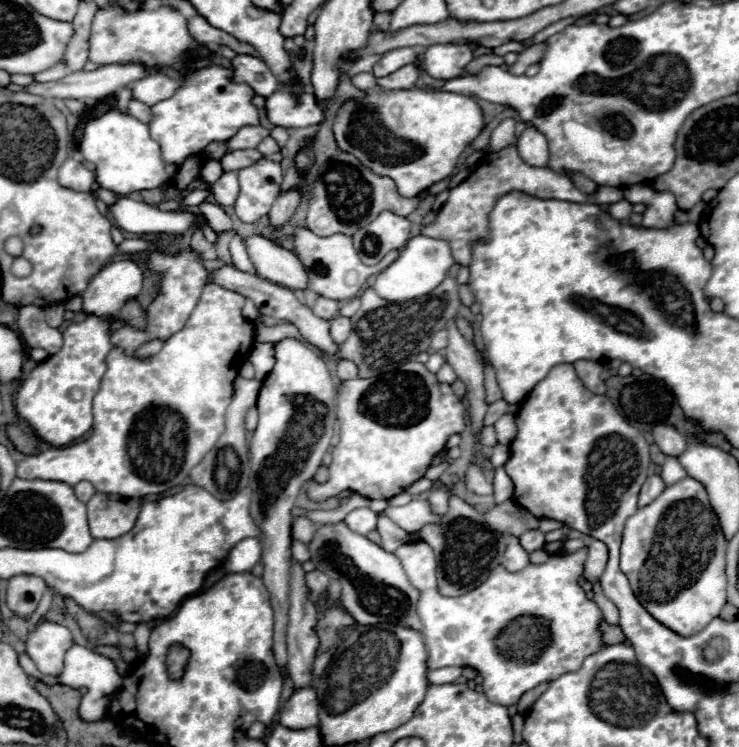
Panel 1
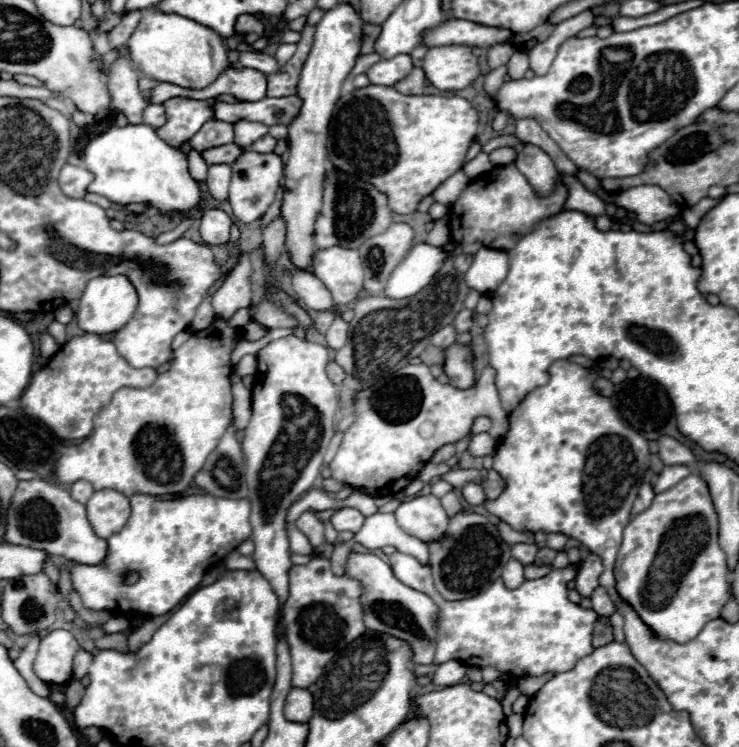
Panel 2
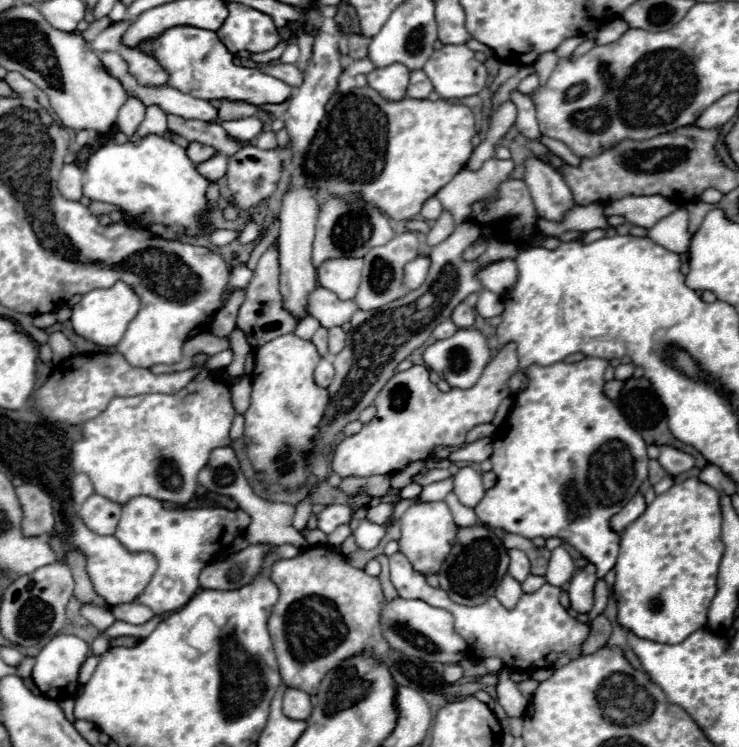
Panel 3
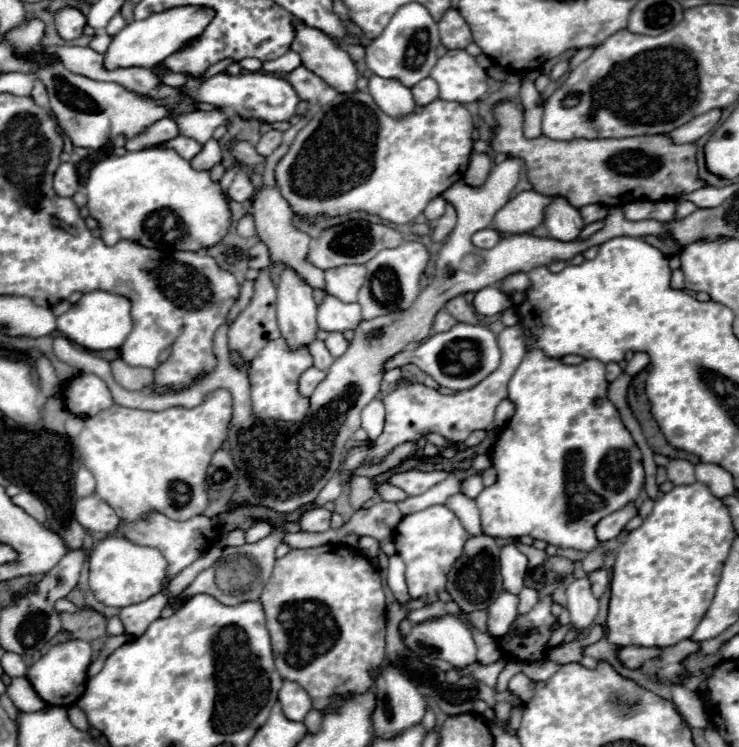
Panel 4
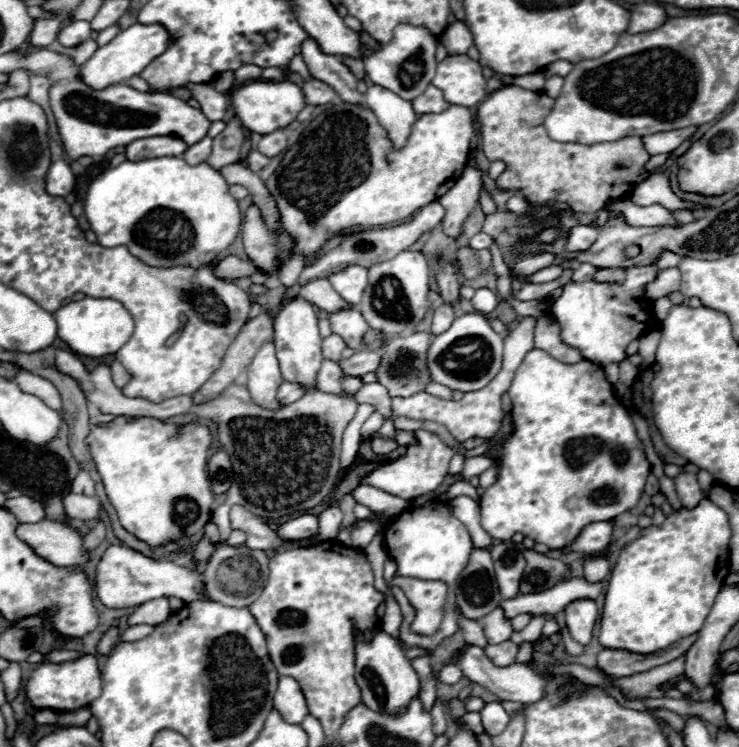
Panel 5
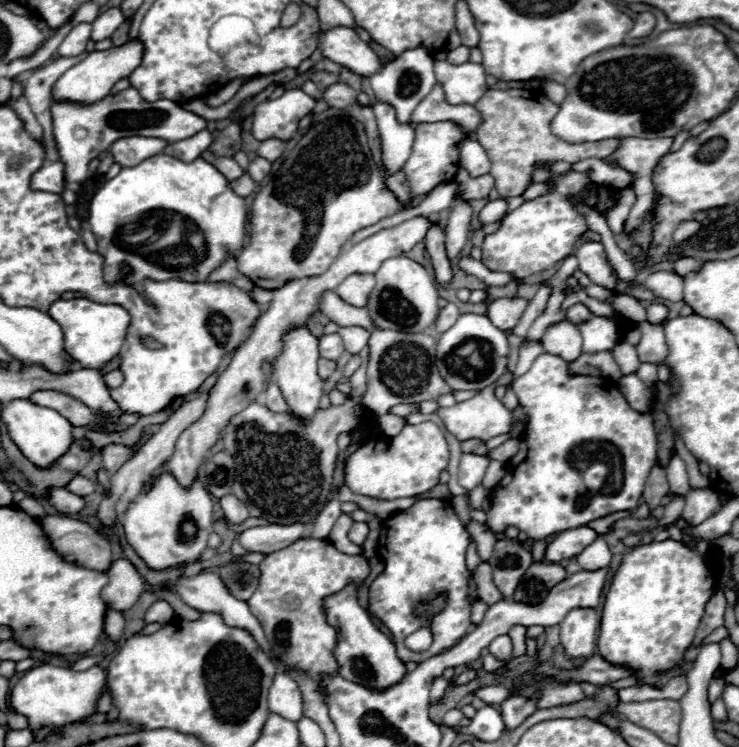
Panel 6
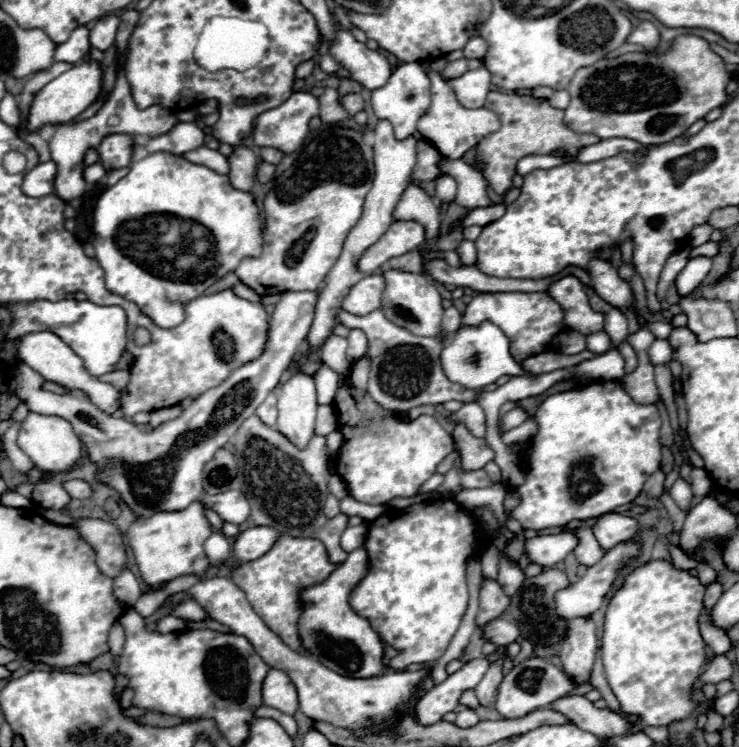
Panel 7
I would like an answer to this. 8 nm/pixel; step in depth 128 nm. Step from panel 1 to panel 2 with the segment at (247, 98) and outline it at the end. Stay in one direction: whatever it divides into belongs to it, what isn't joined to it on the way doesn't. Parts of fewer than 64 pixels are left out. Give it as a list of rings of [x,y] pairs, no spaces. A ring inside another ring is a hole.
[[[170,98],[164,102],[166,124],[156,130],[156,134],[170,146],[180,148],[188,142],[204,122],[214,120],[214,102],[210,100],[192,100],[192,98]]]

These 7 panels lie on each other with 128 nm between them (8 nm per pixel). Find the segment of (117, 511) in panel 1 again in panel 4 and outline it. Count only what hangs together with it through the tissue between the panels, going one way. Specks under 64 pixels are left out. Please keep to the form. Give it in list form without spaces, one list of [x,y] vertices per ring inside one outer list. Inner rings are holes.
[[[98,496],[80,498],[76,502],[74,516],[90,532],[114,534],[118,524],[120,524],[120,518],[116,516],[116,512],[104,500],[100,500]],[[98,508],[100,508],[100,512],[98,512]]]

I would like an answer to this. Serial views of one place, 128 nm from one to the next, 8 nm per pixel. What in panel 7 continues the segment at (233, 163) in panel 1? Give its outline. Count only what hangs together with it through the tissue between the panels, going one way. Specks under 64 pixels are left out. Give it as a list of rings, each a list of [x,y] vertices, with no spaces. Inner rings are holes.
[[[110,134],[110,136],[106,136],[102,140],[102,144],[98,146],[100,162],[104,164],[106,170],[130,166],[132,154],[134,154],[134,144],[136,144],[134,136],[128,136],[128,134]]]

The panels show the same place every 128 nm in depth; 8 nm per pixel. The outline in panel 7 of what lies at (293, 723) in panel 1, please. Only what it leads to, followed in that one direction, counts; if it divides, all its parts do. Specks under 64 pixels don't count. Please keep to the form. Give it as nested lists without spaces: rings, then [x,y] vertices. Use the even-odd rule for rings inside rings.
[[[272,668],[264,680],[262,686],[262,696],[264,696],[264,704],[270,708],[276,708],[284,714],[294,716],[294,712],[298,710],[298,694],[296,694],[296,686],[292,684],[292,680],[288,678],[286,672]]]

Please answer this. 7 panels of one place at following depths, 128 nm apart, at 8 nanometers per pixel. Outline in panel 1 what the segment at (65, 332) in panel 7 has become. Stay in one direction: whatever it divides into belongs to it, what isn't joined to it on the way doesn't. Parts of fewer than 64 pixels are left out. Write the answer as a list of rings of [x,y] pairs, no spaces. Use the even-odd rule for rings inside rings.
[[[118,260],[108,264],[106,268],[102,268],[92,282],[88,284],[88,288],[82,294],[84,300],[84,312],[86,314],[94,314],[94,316],[112,316],[116,314],[130,298],[136,298],[142,290],[144,284],[144,266],[136,260]]]

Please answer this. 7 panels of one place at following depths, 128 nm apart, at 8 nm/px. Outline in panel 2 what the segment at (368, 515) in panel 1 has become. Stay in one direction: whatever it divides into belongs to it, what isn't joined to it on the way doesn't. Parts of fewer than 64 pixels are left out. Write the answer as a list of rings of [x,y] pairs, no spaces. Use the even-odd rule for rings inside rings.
[[[340,508],[334,516],[332,516],[332,524],[338,532],[342,530],[350,530],[350,532],[358,532],[364,524],[364,516],[356,510],[356,508]]]

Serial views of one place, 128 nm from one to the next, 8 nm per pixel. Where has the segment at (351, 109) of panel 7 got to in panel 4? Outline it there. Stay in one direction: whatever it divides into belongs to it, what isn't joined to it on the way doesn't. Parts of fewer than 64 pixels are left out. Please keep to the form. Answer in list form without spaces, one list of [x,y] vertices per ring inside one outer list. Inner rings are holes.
[[[298,66],[292,72],[288,72],[286,80],[292,84],[296,94],[302,100],[308,100],[308,102],[314,102],[320,96],[322,88],[326,88],[326,82],[322,78],[318,78],[314,72],[310,72],[308,68],[304,68],[304,66]]]

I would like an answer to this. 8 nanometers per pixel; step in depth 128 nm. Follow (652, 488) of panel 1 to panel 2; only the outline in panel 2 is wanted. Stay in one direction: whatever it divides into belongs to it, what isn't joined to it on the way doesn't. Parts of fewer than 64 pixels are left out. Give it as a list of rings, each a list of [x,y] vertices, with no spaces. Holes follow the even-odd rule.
[[[642,484],[640,486],[640,492],[638,492],[638,498],[636,498],[636,502],[634,502],[634,508],[632,508],[632,514],[640,514],[640,512],[644,512],[650,504],[652,504],[652,500],[654,500],[654,490],[652,490],[652,486],[650,484]]]

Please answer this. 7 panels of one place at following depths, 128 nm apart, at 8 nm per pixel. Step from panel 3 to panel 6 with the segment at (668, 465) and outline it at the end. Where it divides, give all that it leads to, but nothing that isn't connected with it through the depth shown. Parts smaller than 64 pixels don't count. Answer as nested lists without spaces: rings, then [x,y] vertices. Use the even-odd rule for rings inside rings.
[[[692,488],[684,496],[684,500],[686,500],[686,506],[684,506],[682,518],[688,524],[700,524],[710,514],[714,514],[716,510],[720,510],[718,494],[712,488]]]

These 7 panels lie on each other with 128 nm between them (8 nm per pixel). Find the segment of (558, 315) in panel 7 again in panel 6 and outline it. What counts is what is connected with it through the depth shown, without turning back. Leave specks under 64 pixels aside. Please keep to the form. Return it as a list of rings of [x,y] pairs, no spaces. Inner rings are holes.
[[[506,298],[506,300],[494,300],[488,304],[488,318],[494,326],[500,330],[512,330],[522,312],[526,310],[528,302],[524,298]]]

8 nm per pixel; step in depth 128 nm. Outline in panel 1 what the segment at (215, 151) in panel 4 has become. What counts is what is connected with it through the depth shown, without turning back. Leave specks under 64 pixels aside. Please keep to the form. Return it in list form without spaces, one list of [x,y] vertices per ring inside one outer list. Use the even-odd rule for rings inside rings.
[[[224,172],[222,178],[212,184],[214,200],[224,208],[234,206],[238,192],[240,192],[240,186],[238,186],[238,174],[236,172]]]

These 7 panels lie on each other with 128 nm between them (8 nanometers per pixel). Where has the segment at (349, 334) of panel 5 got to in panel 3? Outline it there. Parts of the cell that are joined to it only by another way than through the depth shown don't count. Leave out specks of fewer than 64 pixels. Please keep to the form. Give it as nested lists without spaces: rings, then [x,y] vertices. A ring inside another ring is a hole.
[[[314,288],[308,296],[308,314],[312,314],[324,328],[342,326],[352,318],[352,314],[358,310],[358,306],[352,300],[340,300],[334,292],[328,292],[326,288]]]

